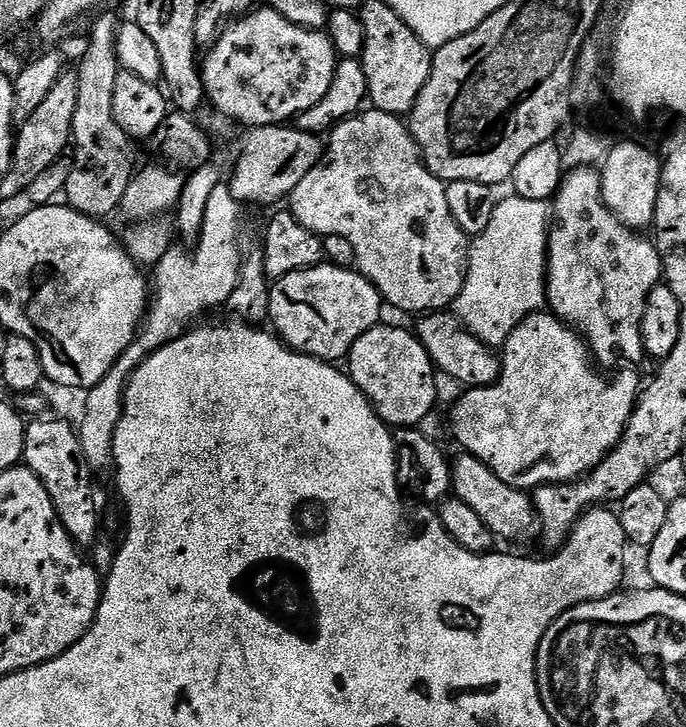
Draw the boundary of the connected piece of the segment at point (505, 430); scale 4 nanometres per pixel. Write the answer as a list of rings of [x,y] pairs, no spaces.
[[[541,310],[527,316],[522,324],[519,324],[510,334],[508,343],[502,349],[502,371],[496,383],[484,388],[471,388],[464,392],[465,396],[452,408],[452,432],[456,440],[461,444],[463,451],[470,456],[476,456],[487,466],[491,472],[498,474],[502,482],[506,482],[512,488],[521,490],[535,490],[541,484],[566,484],[575,482],[581,476],[589,473],[608,457],[608,453],[620,443],[622,434],[627,426],[633,410],[639,400],[642,390],[640,378],[632,368],[623,369],[618,376],[612,376],[607,380],[605,373],[590,359],[590,349],[582,339],[579,332],[573,330],[557,316]]]

